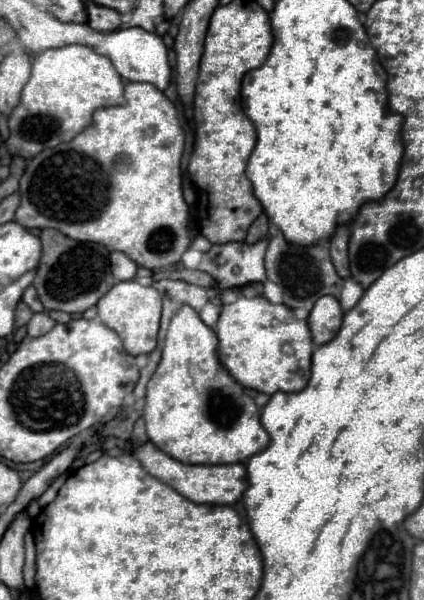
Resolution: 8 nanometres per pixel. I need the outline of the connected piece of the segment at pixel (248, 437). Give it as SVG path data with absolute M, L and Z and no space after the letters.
M182 307L168 327L168 335L162 347L162 361L152 379L148 381L144 421L150 441L160 451L174 457L180 463L246 463L252 455L256 455L268 445L268 433L264 431L264 427L260 427L260 409L256 407L254 399L244 395L242 385L224 369L224 365L218 359L216 333L202 323L202 319L192 307Z

